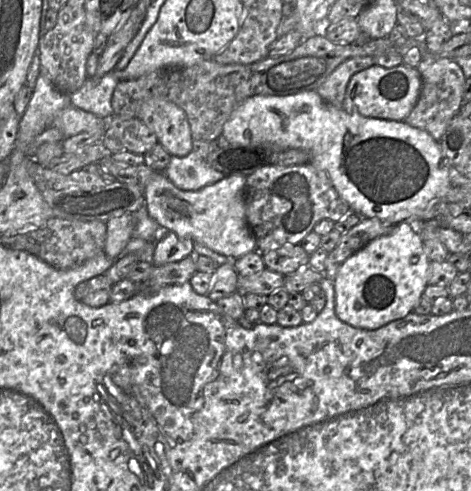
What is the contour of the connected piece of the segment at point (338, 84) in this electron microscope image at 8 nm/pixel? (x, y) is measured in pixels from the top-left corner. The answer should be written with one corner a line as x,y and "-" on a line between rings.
370,56
349,58
338,65
315,91
328,104
342,108
351,77
373,65
374,59

